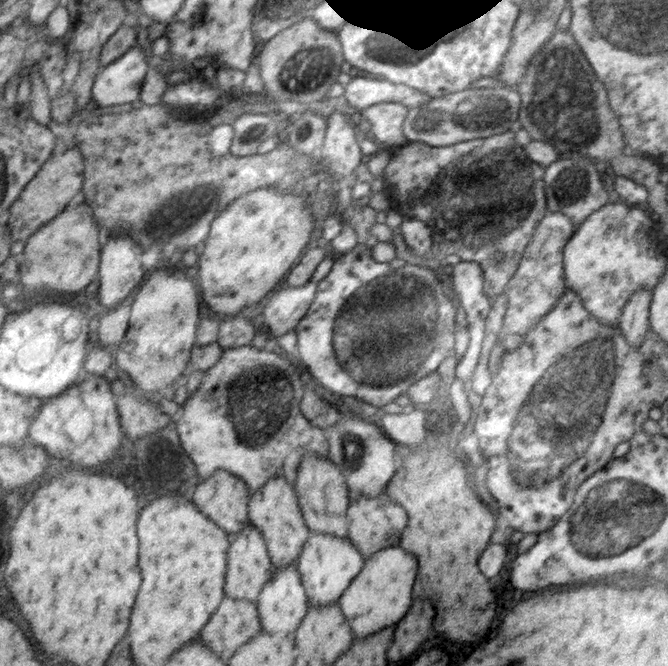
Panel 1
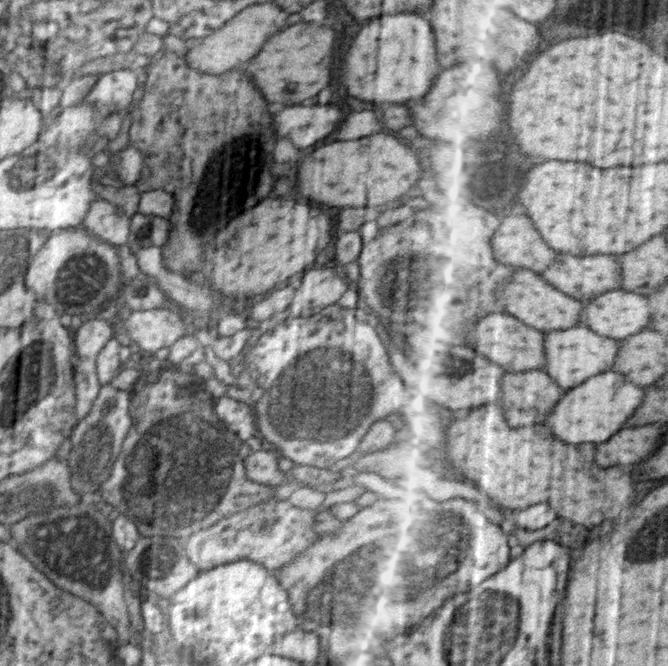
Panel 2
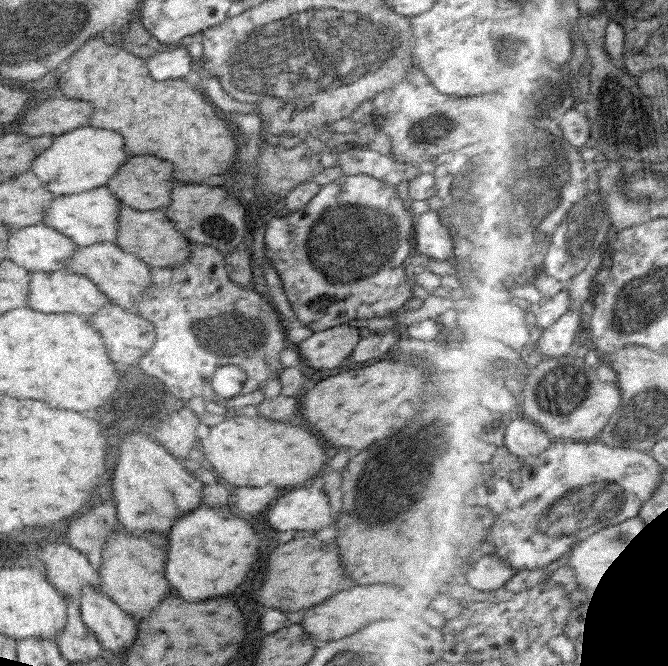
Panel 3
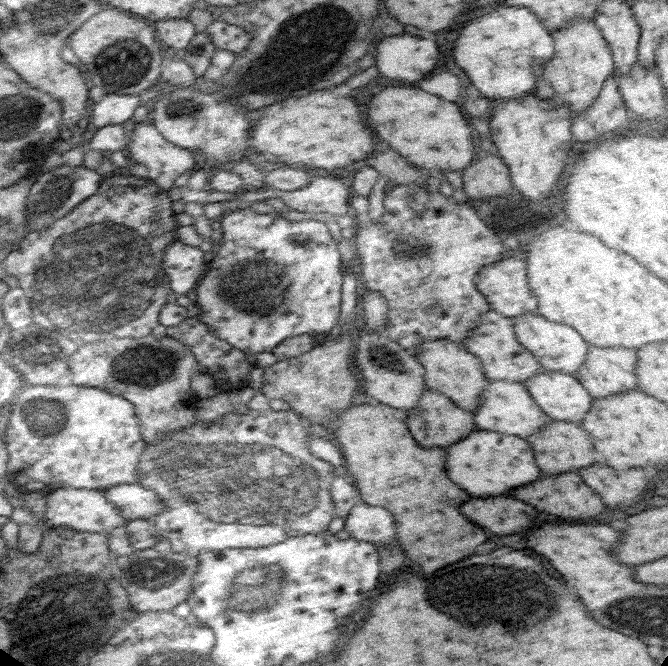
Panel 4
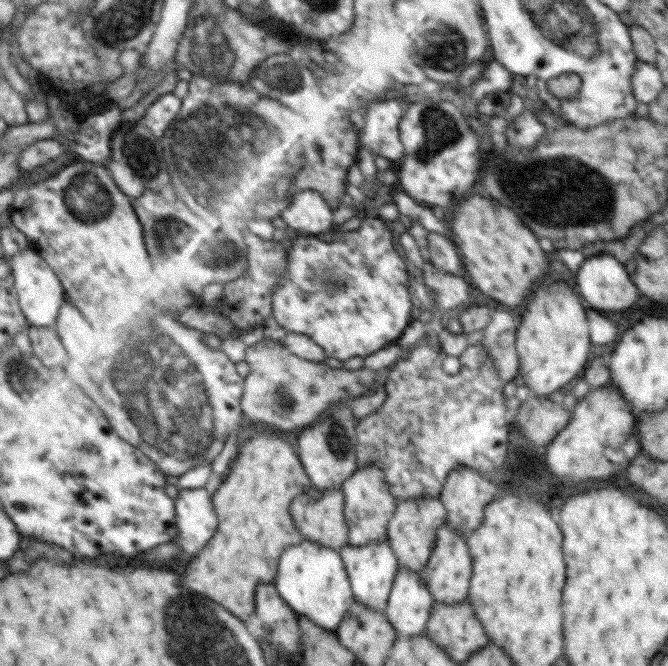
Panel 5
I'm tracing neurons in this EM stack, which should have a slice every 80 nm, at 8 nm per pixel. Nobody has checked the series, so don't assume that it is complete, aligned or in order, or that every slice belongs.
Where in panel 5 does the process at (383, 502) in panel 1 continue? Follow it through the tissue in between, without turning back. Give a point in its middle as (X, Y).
(321, 513)

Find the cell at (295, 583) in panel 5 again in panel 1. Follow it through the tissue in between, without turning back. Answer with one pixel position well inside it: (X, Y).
(379, 595)

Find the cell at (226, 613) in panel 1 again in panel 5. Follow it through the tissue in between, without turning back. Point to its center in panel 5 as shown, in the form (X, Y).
(454, 627)

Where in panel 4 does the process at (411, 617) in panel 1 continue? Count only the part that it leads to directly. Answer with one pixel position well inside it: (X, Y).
(502, 514)

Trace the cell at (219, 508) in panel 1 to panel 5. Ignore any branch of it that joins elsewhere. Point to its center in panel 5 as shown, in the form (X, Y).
(465, 492)

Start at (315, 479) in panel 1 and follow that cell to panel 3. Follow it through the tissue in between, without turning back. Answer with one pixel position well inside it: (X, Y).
(150, 236)

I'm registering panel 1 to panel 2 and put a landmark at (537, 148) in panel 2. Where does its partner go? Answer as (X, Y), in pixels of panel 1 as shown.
(129, 513)

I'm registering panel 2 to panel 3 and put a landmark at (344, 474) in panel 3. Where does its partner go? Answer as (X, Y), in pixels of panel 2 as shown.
(283, 167)

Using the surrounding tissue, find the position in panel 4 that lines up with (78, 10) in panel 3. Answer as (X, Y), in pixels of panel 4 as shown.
(433, 599)

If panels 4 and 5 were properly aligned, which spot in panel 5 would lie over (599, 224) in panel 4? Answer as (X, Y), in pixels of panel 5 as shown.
(574, 529)

